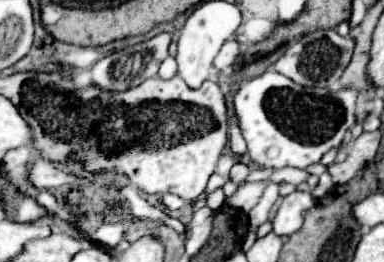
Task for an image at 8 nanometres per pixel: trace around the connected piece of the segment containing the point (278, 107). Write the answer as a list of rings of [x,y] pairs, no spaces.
[[[268,68],[262,76],[256,76],[240,84],[232,100],[232,118],[236,116],[242,136],[248,144],[250,158],[256,164],[264,168],[284,168],[284,166],[306,168],[310,164],[320,162],[322,154],[326,154],[330,148],[340,146],[344,132],[356,124],[354,120],[356,100],[358,100],[358,92],[354,88],[346,88],[340,92],[328,92],[324,88],[304,88],[292,82],[290,78],[282,76],[280,72]]]

